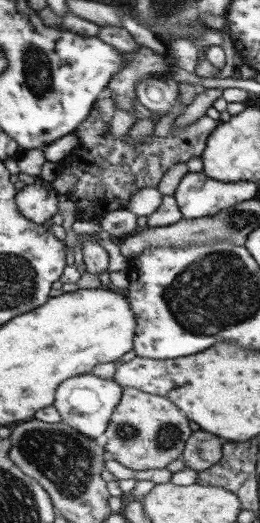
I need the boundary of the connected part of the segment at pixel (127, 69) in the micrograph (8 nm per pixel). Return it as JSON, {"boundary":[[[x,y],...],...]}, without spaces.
{"boundary":[[[139,46],[129,53],[123,52],[122,57],[126,61],[122,70],[109,78],[106,87],[115,108],[134,111],[136,83],[144,77],[165,76],[164,69],[172,60],[167,55],[157,54],[145,46]]]}

